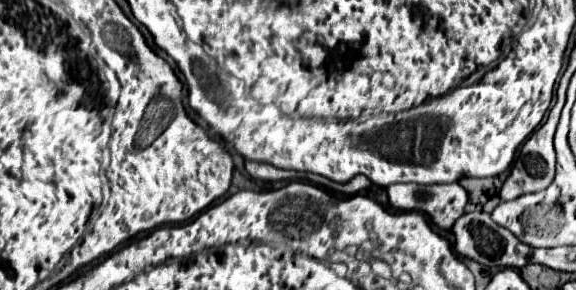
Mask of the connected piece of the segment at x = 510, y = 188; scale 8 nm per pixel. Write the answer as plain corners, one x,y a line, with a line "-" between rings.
559,102
551,108
549,116
547,116
547,122
535,130
535,134
531,134
531,138
523,144
523,148
519,150
519,156
511,168
511,174
507,176
507,180
503,182
503,188
501,188
501,200
515,200
519,198
521,194
531,194
531,192
539,192
543,188
547,188
553,178
555,178
555,150
553,150
553,134
555,134
555,128
557,128
557,122
559,122

